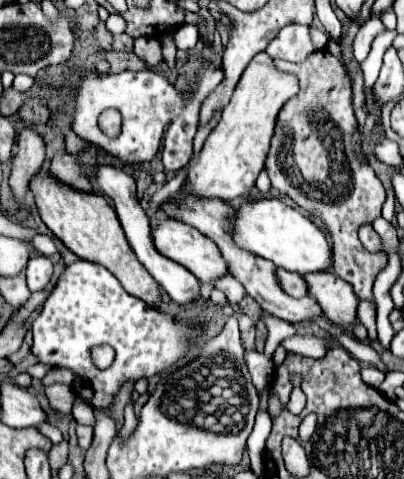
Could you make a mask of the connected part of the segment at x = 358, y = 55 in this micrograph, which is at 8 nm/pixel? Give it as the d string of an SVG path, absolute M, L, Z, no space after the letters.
M370 17L370 19L360 27L360 31L356 33L354 43L352 43L354 59L356 59L358 63L362 63L362 61L368 57L370 45L372 45L374 37L378 35L378 31L382 31L382 29L384 29L384 25L382 25L380 17Z

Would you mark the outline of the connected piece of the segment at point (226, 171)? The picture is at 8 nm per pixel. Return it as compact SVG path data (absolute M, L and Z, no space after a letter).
M258 53L242 73L232 101L224 107L218 125L208 135L200 155L188 169L186 189L200 197L216 197L232 201L236 197L248 197L258 173L264 169L264 161L274 135L278 109L286 105L286 99L298 93L298 77L282 73L274 67L274 59L268 53Z

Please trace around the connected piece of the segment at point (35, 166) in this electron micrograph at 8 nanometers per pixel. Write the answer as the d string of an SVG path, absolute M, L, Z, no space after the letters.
M24 129L18 135L18 149L12 159L12 175L8 179L10 193L16 201L24 201L30 191L30 179L40 173L44 163L44 141L34 129Z

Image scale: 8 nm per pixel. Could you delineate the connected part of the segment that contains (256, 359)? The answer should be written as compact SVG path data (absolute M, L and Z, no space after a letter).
M246 351L246 365L248 365L248 371L252 373L252 381L258 393L262 393L270 385L270 379L274 373L274 361L266 353Z

